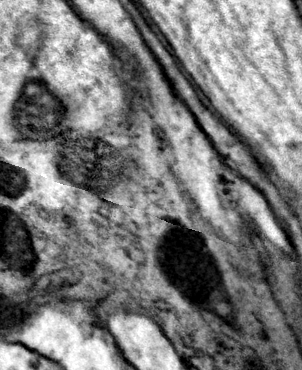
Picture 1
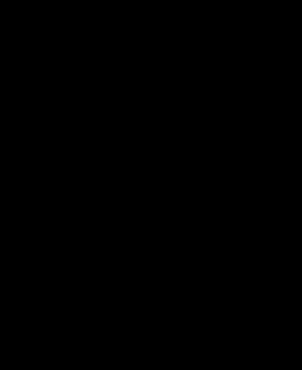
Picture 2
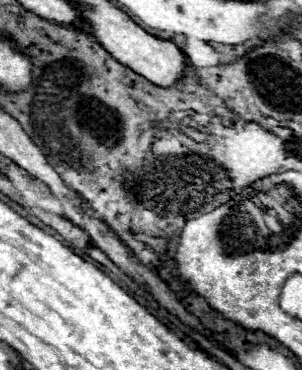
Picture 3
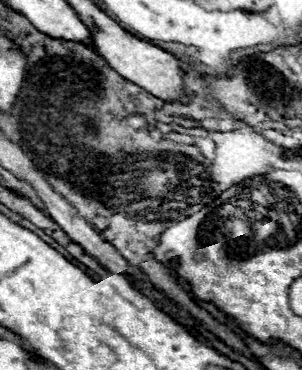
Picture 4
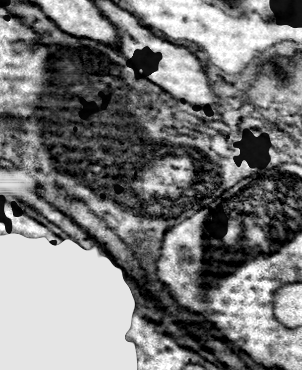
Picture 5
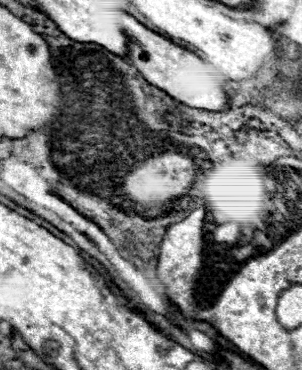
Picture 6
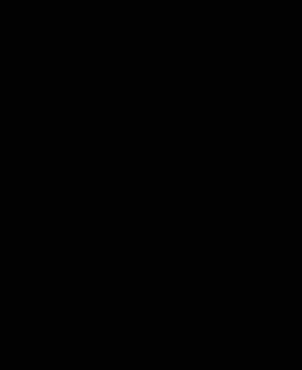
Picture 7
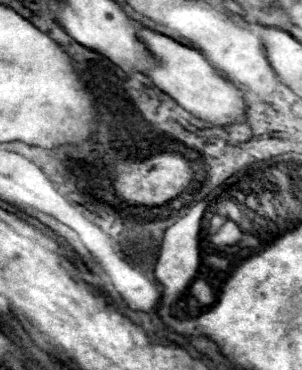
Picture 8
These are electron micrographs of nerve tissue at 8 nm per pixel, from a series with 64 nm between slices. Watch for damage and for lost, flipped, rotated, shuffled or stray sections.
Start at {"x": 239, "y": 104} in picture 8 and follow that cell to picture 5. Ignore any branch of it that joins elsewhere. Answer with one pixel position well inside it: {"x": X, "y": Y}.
{"x": 172, "y": 68}

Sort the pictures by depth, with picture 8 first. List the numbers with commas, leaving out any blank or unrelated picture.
8, 6, 5, 4, 3, 1

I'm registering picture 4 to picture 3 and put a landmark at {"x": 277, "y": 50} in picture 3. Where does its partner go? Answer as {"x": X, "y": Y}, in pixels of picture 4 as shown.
{"x": 264, "y": 54}

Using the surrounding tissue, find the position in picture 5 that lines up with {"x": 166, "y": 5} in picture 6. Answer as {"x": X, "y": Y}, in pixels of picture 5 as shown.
{"x": 169, "y": 5}

